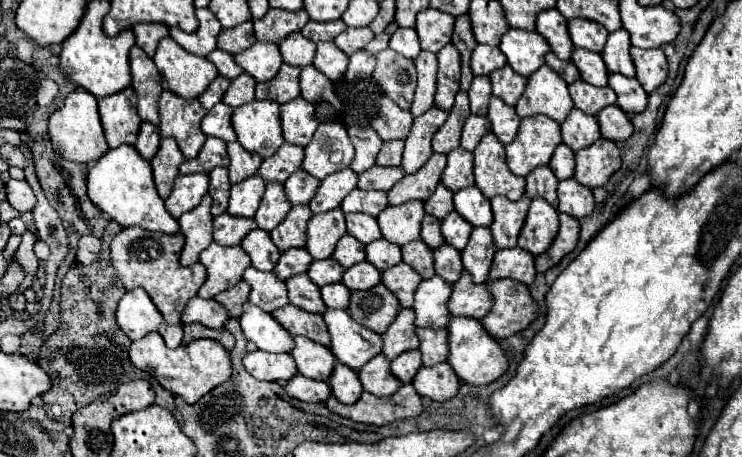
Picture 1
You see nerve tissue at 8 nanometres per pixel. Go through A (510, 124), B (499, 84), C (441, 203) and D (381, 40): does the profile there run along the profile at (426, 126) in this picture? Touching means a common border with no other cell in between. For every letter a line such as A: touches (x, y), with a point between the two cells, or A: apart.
A: apart
B: apart
C: apart
D: apart

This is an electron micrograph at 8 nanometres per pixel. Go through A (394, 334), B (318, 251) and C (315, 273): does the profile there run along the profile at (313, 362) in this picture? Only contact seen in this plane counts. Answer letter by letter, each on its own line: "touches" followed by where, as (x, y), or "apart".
A: apart
B: apart
C: apart

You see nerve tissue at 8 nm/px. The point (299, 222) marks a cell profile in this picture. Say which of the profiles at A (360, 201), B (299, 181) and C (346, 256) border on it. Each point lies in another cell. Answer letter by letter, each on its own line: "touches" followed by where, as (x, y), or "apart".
A: apart
B: touches (300, 203)
C: apart

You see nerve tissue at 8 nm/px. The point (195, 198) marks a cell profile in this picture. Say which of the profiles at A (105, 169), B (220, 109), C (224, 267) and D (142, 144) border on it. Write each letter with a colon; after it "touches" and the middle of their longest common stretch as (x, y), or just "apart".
A: touches (168, 211)
B: apart
C: apart
D: apart

